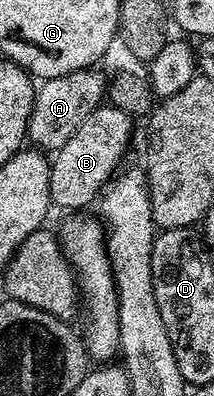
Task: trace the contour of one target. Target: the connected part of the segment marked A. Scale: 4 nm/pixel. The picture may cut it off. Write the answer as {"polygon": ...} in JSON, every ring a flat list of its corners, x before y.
{"polygon":[[98,68,68,72,68,76,56,76,45,79,34,91,32,116,28,120,26,133,29,141,43,152,57,152,88,120,88,116,98,106,103,105,108,94,108,78,98,71]]}

